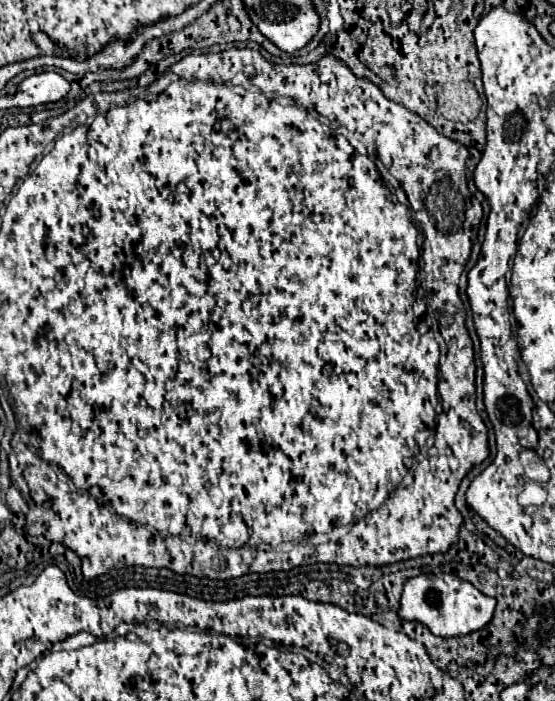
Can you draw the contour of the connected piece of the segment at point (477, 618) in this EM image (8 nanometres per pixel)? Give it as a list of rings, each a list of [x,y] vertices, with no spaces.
[[[420,574],[410,578],[400,600],[400,618],[426,624],[436,636],[466,636],[486,628],[492,620],[496,600],[484,596],[476,586],[454,574]]]

